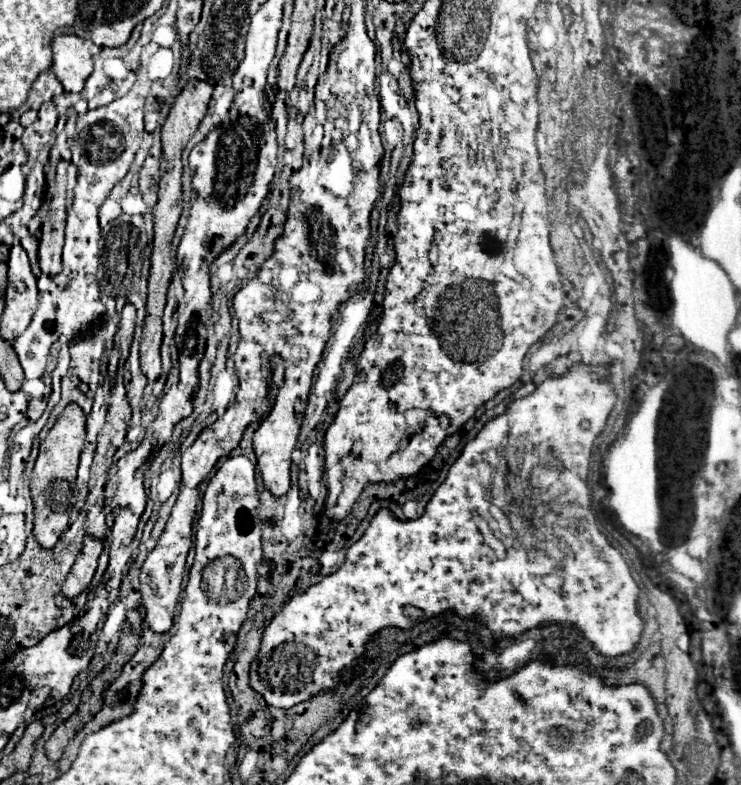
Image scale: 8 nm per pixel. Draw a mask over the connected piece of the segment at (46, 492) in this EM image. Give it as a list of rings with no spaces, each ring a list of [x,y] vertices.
[[[68,404],[50,428],[44,442],[40,442],[40,454],[30,476],[30,490],[34,500],[34,536],[42,548],[52,548],[68,526],[68,514],[74,506],[74,482],[78,470],[78,458],[84,448],[86,414],[78,404]]]

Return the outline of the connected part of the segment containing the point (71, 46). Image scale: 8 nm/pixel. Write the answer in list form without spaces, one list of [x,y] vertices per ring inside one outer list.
[[[58,36],[52,42],[52,72],[68,92],[80,92],[92,74],[92,42],[78,36]]]

